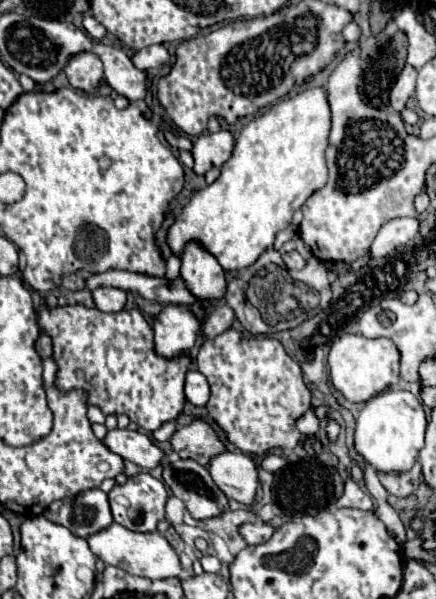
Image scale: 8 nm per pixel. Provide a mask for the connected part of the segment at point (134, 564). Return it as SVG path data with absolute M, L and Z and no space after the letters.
M111 524L109 528L93 534L87 538L89 548L95 556L99 556L105 564L123 568L125 572L133 576L145 576L151 580L163 580L163 578L179 578L181 576L181 562L173 546L167 542L165 536L159 532L131 532L119 524Z

